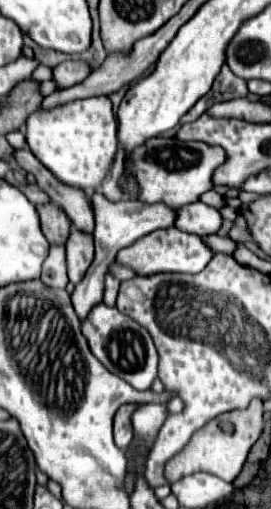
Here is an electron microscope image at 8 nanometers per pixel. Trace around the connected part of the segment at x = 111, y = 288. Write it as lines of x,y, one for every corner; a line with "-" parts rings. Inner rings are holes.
107,272
105,274
105,296
103,296
103,302
109,304
109,306
115,306
117,292
119,292
119,280
111,272

